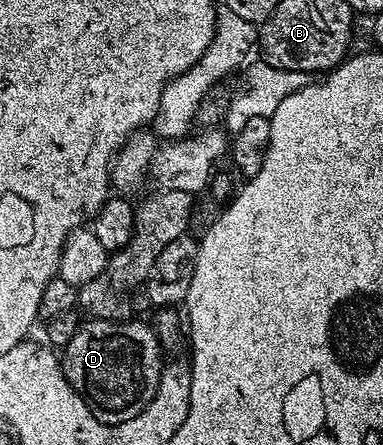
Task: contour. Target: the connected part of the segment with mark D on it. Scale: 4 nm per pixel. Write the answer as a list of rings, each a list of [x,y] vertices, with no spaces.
[[[90,318],[87,321],[87,324],[86,321],[79,323],[71,341],[61,349],[62,373],[100,422],[105,424],[128,422],[128,418],[136,418],[136,414],[143,412],[158,393],[158,383],[162,380],[164,371],[163,346],[158,341],[158,335],[154,333],[153,327],[149,323],[141,324],[137,318],[121,322],[97,318]]]

